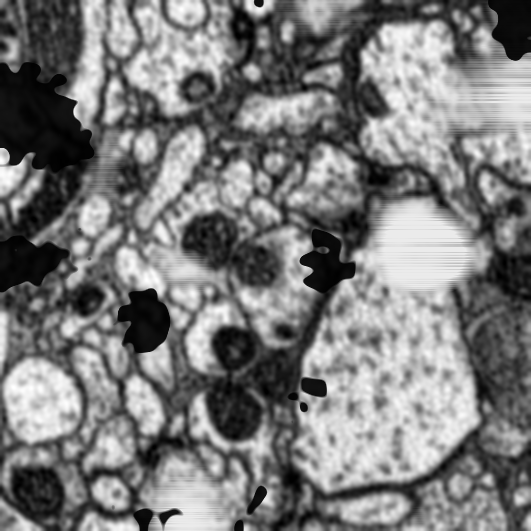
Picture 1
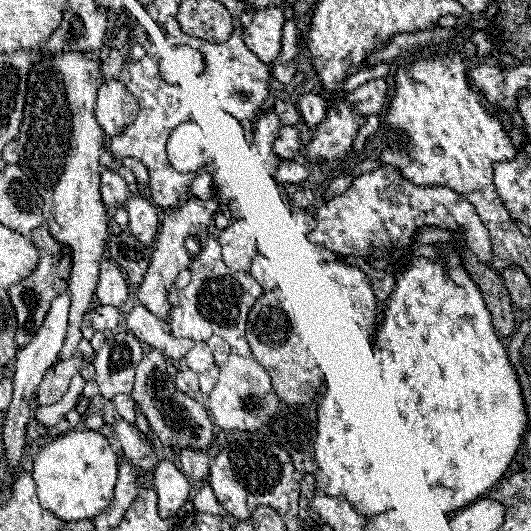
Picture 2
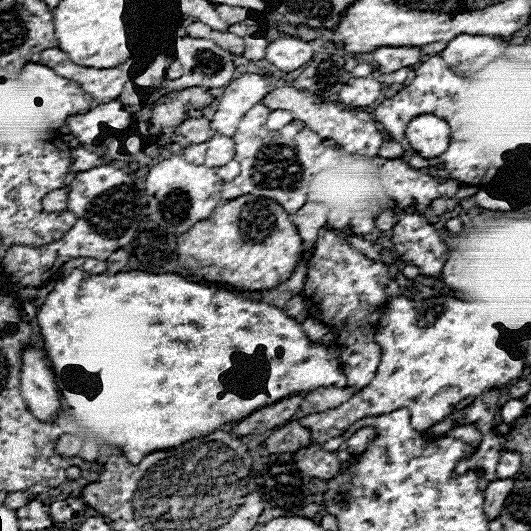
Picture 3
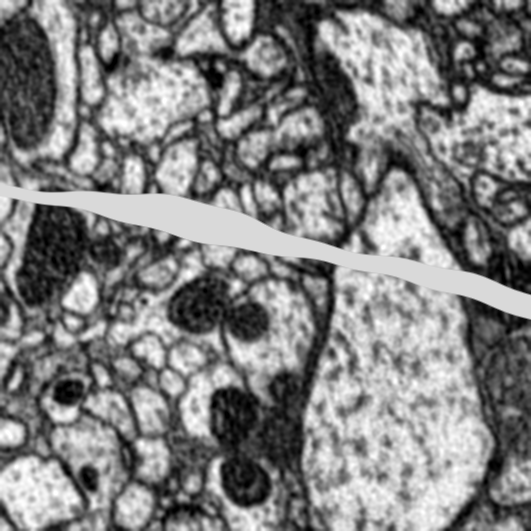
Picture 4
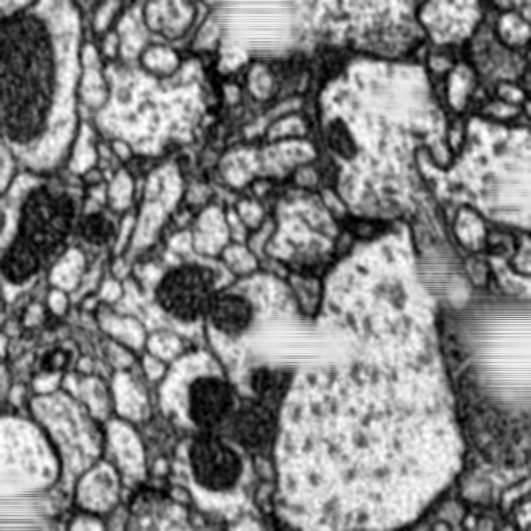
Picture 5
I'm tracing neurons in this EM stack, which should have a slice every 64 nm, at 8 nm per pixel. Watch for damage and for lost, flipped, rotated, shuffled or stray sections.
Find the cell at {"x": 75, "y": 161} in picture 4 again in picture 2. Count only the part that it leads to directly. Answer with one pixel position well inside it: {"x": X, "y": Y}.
{"x": 114, "y": 191}

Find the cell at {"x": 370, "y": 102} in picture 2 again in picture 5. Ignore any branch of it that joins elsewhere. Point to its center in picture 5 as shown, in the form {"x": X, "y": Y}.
{"x": 295, "y": 124}

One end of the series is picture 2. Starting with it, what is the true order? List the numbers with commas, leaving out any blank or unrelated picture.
2, 3, 1, 5, 4

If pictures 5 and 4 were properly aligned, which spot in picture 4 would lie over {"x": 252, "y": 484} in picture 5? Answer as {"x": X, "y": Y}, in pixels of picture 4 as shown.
{"x": 283, "y": 497}

